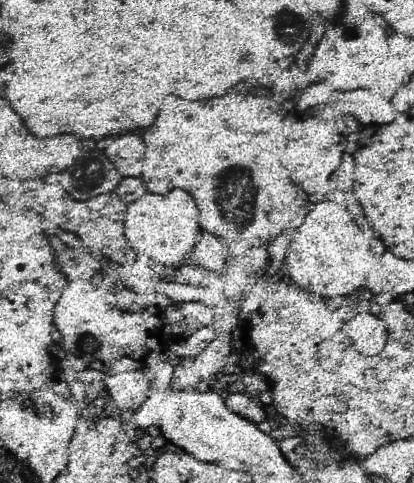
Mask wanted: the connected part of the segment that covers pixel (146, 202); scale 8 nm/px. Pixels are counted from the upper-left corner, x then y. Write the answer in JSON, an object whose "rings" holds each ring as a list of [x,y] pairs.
{"rings":[[[174,188],[164,196],[146,190],[140,198],[136,198],[126,206],[124,224],[126,224],[128,246],[138,254],[152,258],[156,264],[180,262],[188,254],[192,240],[200,232],[198,206],[194,204],[194,198],[180,188]]]}

